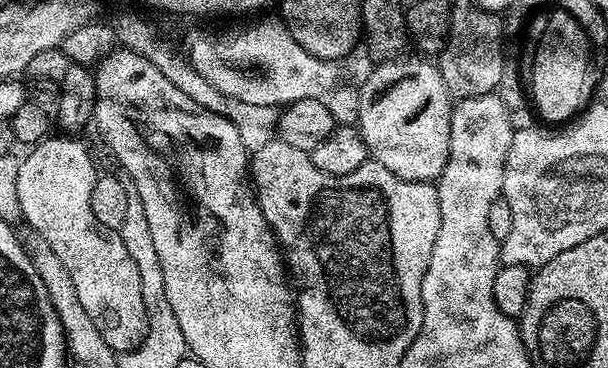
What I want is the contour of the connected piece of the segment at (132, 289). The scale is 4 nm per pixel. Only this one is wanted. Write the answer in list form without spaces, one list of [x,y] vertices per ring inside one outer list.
[[[66,133],[58,134],[62,135],[47,137],[44,142],[29,148],[25,152],[26,156],[21,156],[19,175],[16,177],[18,211],[35,227],[34,231],[46,239],[48,245],[55,250],[60,261],[67,267],[72,282],[76,285],[80,304],[84,305],[88,316],[92,317],[104,341],[115,352],[134,351],[144,341],[147,326],[144,297],[141,296],[140,273],[137,271],[136,261],[129,256],[120,235],[113,230],[105,229],[93,217],[90,198],[100,171],[94,168],[94,159],[90,156],[89,149],[78,140],[78,137],[71,137]]]

